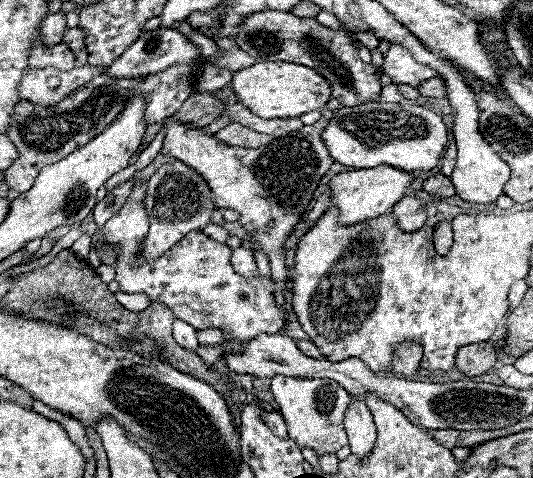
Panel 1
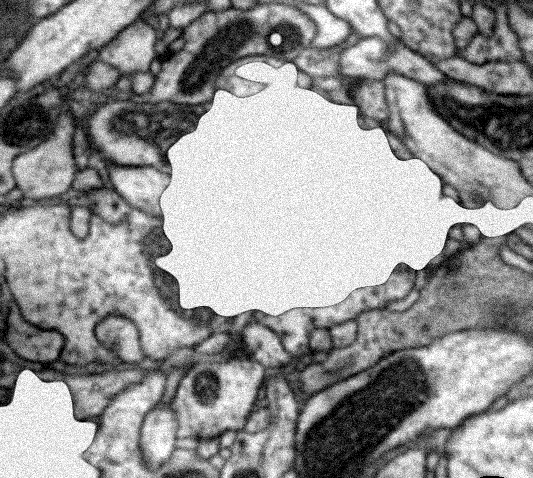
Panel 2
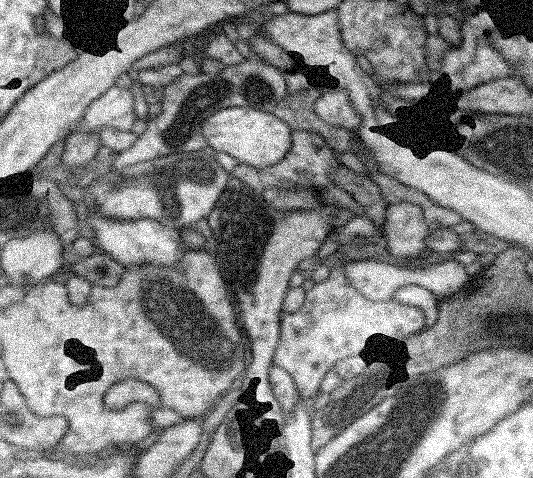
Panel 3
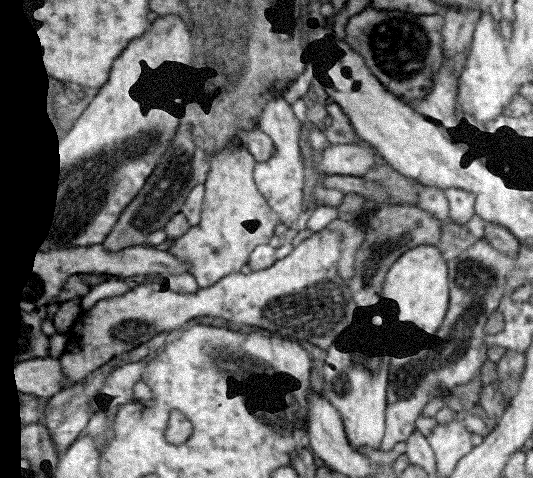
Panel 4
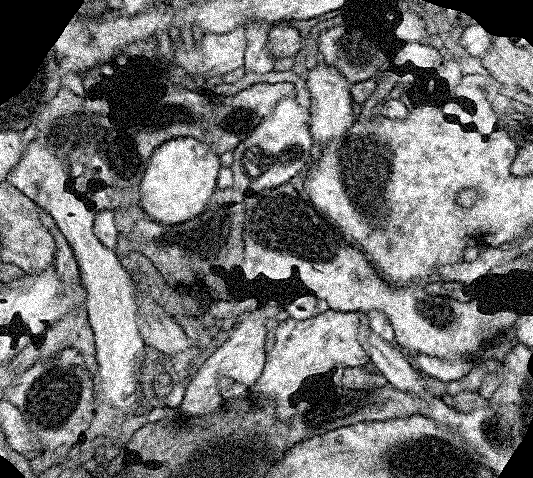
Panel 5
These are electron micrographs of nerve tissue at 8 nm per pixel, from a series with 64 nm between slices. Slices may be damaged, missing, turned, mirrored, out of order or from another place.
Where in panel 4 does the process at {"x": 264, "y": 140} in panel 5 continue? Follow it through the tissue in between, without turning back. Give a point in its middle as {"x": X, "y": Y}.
{"x": 360, "y": 399}

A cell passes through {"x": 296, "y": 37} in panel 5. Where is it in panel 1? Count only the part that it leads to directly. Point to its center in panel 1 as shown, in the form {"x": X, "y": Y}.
{"x": 435, "y": 88}

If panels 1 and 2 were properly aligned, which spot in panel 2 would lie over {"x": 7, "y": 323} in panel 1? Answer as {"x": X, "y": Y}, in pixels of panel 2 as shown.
{"x": 527, "y": 325}

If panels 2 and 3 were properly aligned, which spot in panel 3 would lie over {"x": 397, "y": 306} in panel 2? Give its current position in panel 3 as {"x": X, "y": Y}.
{"x": 413, "y": 332}

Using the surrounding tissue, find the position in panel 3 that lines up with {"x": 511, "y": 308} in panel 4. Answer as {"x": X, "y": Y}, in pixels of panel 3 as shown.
{"x": 226, "y": 52}

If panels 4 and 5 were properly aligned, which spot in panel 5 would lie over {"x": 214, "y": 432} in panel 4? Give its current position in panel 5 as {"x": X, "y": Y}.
{"x": 438, "y": 180}

